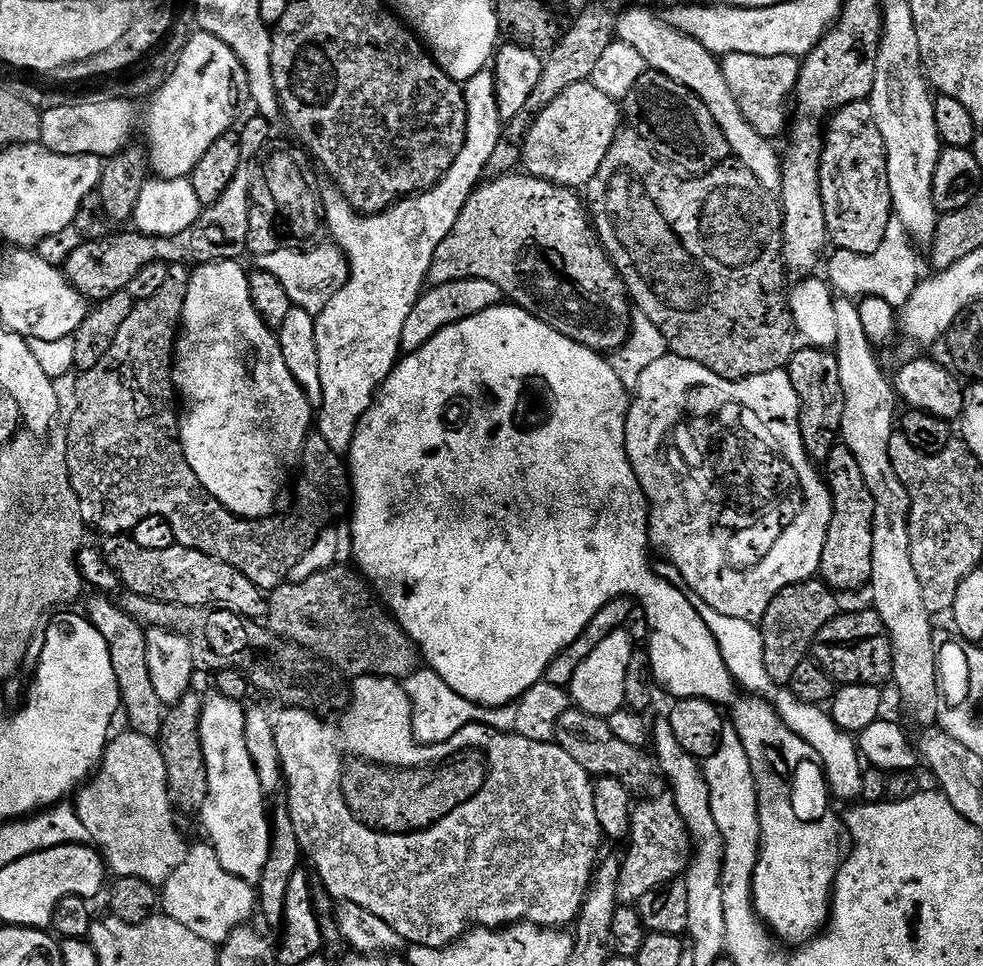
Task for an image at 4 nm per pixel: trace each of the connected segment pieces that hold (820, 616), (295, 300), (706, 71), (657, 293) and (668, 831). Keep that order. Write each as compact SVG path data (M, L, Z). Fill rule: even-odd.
M803 580L794 586L786 586L766 606L766 614L758 625L758 641L765 650L765 668L776 685L791 685L794 670L802 661L809 659L815 636L841 611L837 593L823 580Z
M327 242L321 248L312 248L309 252L303 252L300 246L281 246L274 250L274 254L262 254L255 257L254 264L257 269L274 274L283 289L288 293L290 302L294 308L306 310L312 316L319 316L322 310L326 310L326 302L342 290L342 286L348 281L348 258L341 248L335 243Z
M633 6L619 13L617 22L616 35L619 43L626 46L634 46L638 54L642 54L645 65L653 72L661 72L674 82L686 86L693 94L700 99L714 114L714 122L722 126L722 134L726 134L728 151L735 159L742 162L750 173L758 178L758 182L770 193L779 193L780 183L782 182L782 156L769 137L758 134L750 122L742 114L734 94L730 94L730 86L726 86L726 78L721 61L712 56L710 51L702 46L701 42L695 41L694 38L680 33L674 25L670 25L667 19L655 16L652 12L640 6Z
M621 130L617 132L616 141L612 143L606 154L606 162L602 162L602 166L598 166L598 174L594 174L594 178L586 186L586 193L588 192L586 200L590 205L590 219L596 229L597 236L600 237L600 243L604 245L609 258L612 259L614 266L619 270L620 276L628 288L628 294L633 305L640 314L648 318L662 332L662 337L668 343L668 351L671 355L681 356L690 362L698 362L698 366L706 366L706 370L714 370L714 374L718 374L722 378L745 380L758 374L770 374L787 369L790 358L797 350L798 337L794 331L792 313L788 307L788 296L777 294L780 290L776 280L778 278L766 276L766 273L759 269L751 276L725 271L725 268L720 268L720 264L712 264L712 260L708 260L708 256L704 256L704 248L700 248L700 244L696 244L696 236L692 236L692 232L688 232L688 228L684 228L685 221L694 223L697 220L696 213L700 212L700 204L696 204L696 200L700 200L700 195L704 196L704 192L708 192L708 188L712 188L715 183L728 183L729 181L735 183L736 176L744 176L744 173L732 172L732 168L722 168L718 165L714 171L706 173L705 176L700 176L700 188L696 188L696 196L692 196L692 188L680 188L684 176L681 176L678 180L672 180L675 173L677 173L677 169L665 164L637 132ZM680 232L688 232L688 236L684 236L684 240L680 240Z
M671 795L644 800L632 809L632 831L626 841L628 853L620 860L616 898L621 905L639 905L641 898L658 886L683 877L690 859L688 827Z

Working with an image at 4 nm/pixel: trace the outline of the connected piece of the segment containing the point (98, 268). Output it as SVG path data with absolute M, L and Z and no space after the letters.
M237 167L230 186L222 190L222 198L207 205L190 230L182 230L182 234L173 236L147 236L135 230L116 230L101 240L81 242L78 250L74 250L62 265L62 271L79 292L95 302L125 291L138 273L151 263L199 266L223 260L239 261L240 255L243 257L248 250L246 233L253 206L251 167Z

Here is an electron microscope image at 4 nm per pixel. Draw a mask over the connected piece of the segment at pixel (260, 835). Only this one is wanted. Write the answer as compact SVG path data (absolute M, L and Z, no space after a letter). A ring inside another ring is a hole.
M204 696L200 737L202 754L206 758L208 797L202 817L204 828L208 831L207 843L216 851L218 862L222 862L222 870L256 886L260 883L262 870L266 870L272 845L272 826L266 812L264 816L266 793L246 746L245 711L245 705L228 696Z

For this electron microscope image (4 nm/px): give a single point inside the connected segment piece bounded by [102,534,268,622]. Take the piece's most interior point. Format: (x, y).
(178, 575)

